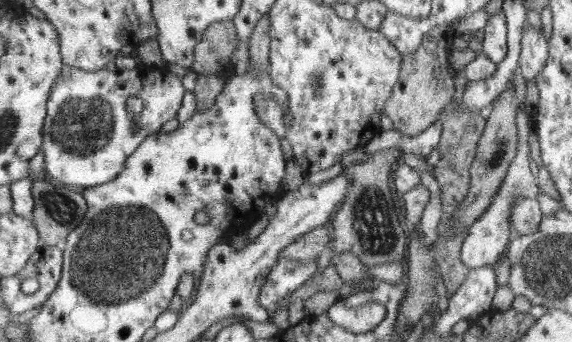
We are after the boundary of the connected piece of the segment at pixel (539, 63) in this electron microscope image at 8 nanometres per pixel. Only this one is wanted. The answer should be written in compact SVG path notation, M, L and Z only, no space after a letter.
M529 24L523 30L522 48L517 53L516 64L522 71L522 75L528 81L536 82L540 77L549 56L549 43L541 30L538 32Z

